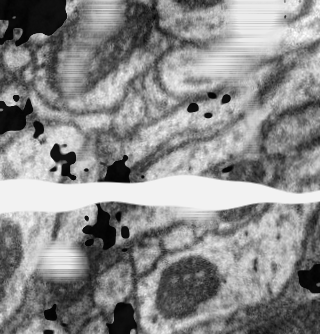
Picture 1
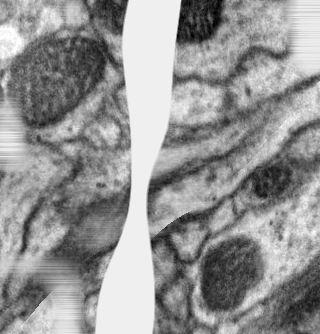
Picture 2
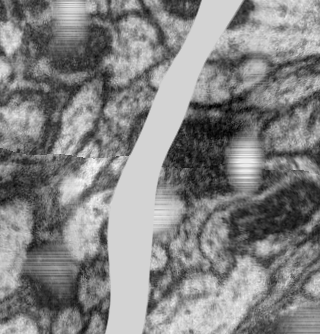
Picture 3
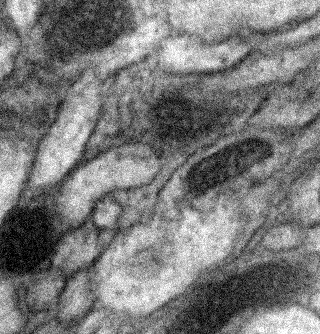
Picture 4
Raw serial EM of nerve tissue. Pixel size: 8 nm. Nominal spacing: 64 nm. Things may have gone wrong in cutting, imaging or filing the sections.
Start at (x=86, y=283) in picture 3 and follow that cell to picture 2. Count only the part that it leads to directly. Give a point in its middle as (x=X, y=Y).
(x=160, y=265)

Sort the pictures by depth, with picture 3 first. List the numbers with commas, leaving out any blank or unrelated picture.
3, 4, 1, 2

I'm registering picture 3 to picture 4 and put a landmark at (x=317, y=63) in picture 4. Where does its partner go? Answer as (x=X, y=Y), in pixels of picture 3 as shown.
(x=319, y=93)

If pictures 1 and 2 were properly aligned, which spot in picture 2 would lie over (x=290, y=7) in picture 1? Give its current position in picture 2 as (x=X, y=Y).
(x=282, y=44)

